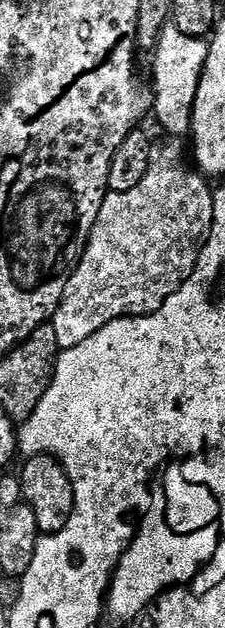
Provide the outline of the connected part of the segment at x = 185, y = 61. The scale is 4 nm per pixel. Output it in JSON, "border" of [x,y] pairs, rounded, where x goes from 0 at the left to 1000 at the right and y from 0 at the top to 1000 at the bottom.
{"border":[[[778,38],[738,41],[711,56],[707,72],[680,83],[689,94],[689,135],[680,134],[680,186],[693,186],[733,204],[747,213],[813,221],[849,209],[849,178],[867,169],[867,153],[880,148],[884,127],[898,124],[902,108],[916,104],[924,67],[916,64],[844,59],[809,54]]]}

